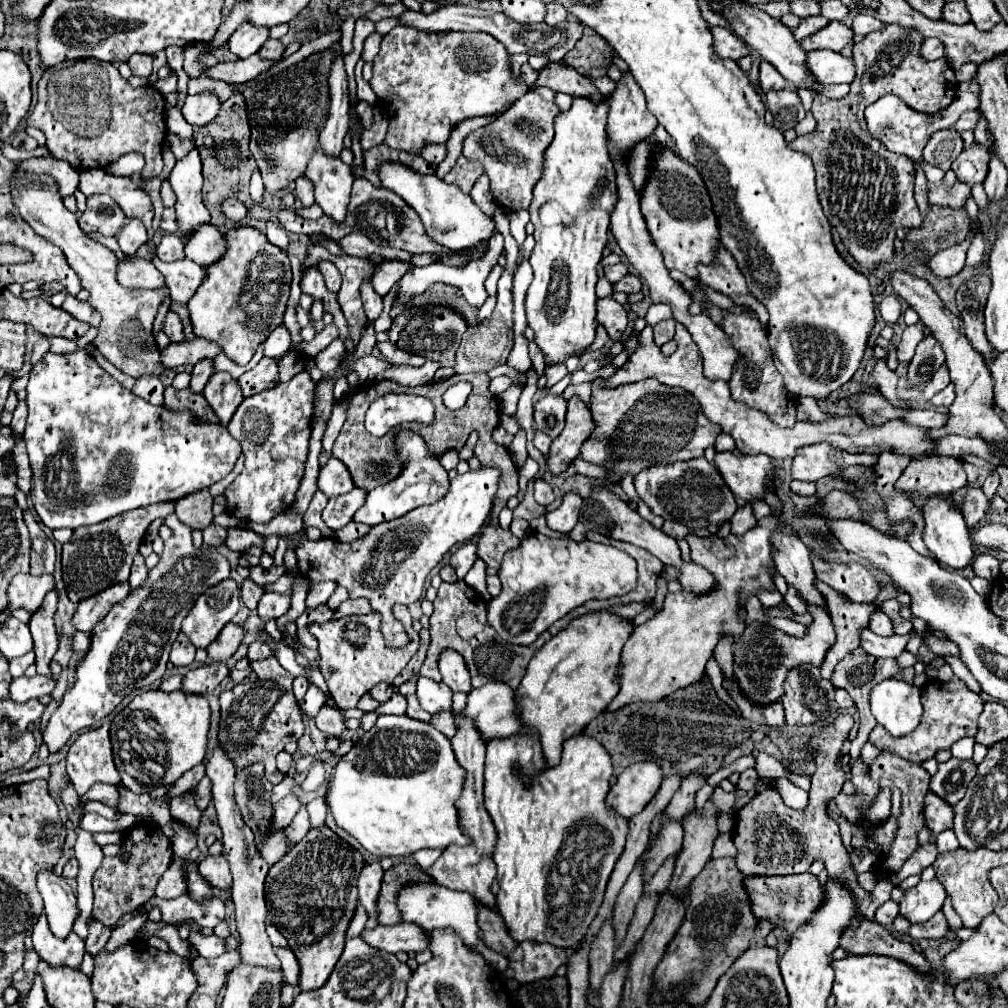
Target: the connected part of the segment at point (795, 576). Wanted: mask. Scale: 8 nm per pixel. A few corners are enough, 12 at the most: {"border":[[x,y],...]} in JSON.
{"border":[[773,536],[775,564],[805,606],[827,610],[815,588],[809,548],[795,536]]}

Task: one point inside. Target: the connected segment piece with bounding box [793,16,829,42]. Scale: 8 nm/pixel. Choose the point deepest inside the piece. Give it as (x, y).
(809, 25)

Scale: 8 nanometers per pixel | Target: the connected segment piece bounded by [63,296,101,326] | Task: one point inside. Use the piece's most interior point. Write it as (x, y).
(82, 311)

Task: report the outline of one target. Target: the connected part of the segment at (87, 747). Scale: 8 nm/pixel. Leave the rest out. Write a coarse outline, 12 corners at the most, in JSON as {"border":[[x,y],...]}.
{"border":[[107,722],[81,734],[67,754],[79,796],[119,784]]}

